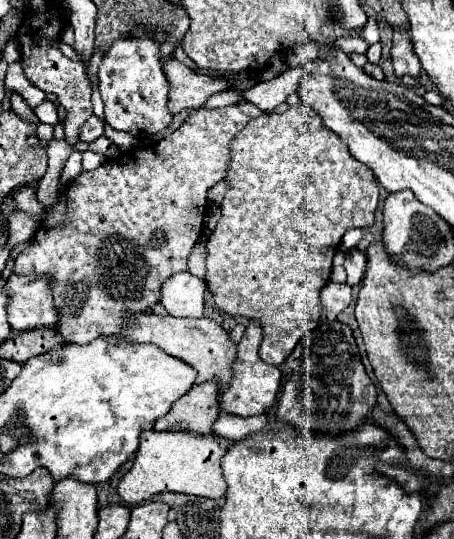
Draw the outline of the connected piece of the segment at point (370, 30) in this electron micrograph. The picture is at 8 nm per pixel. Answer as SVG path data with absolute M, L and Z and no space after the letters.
M368 16L368 22L364 28L360 30L350 30L346 32L346 36L356 36L356 38L362 38L366 42L380 42L380 36L378 36L378 22L374 20L374 16Z

